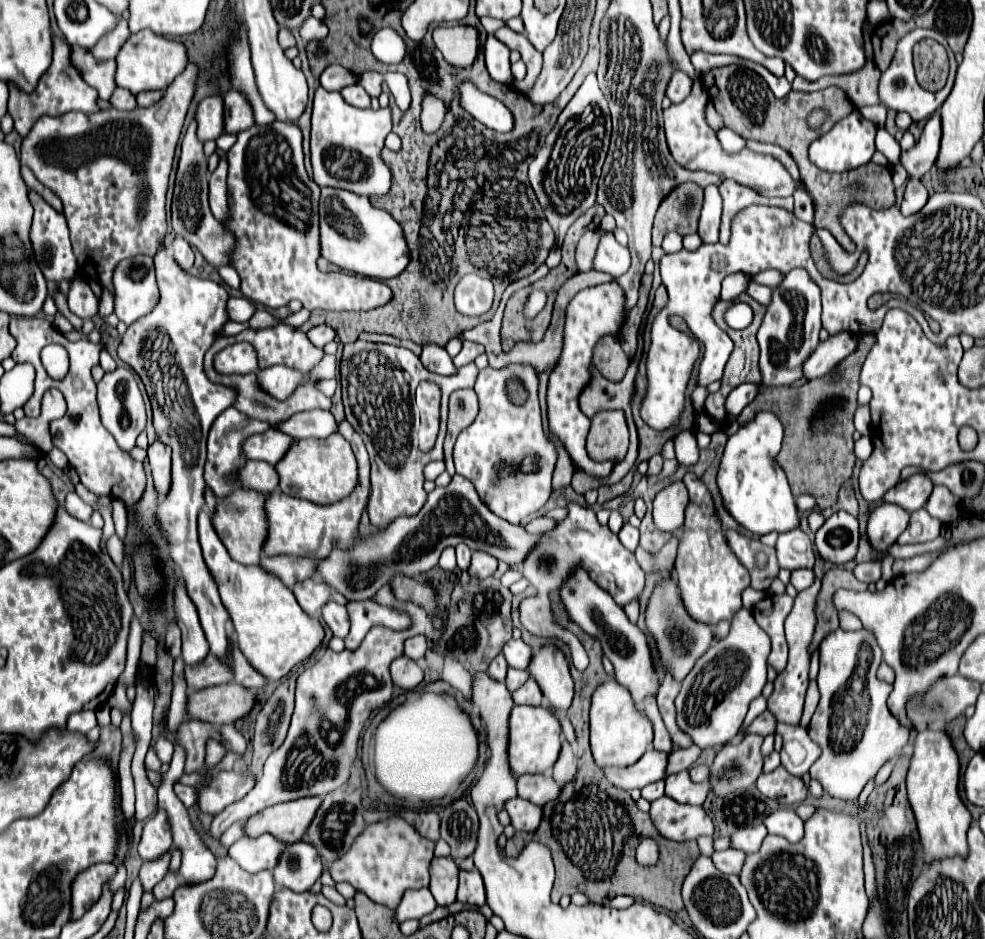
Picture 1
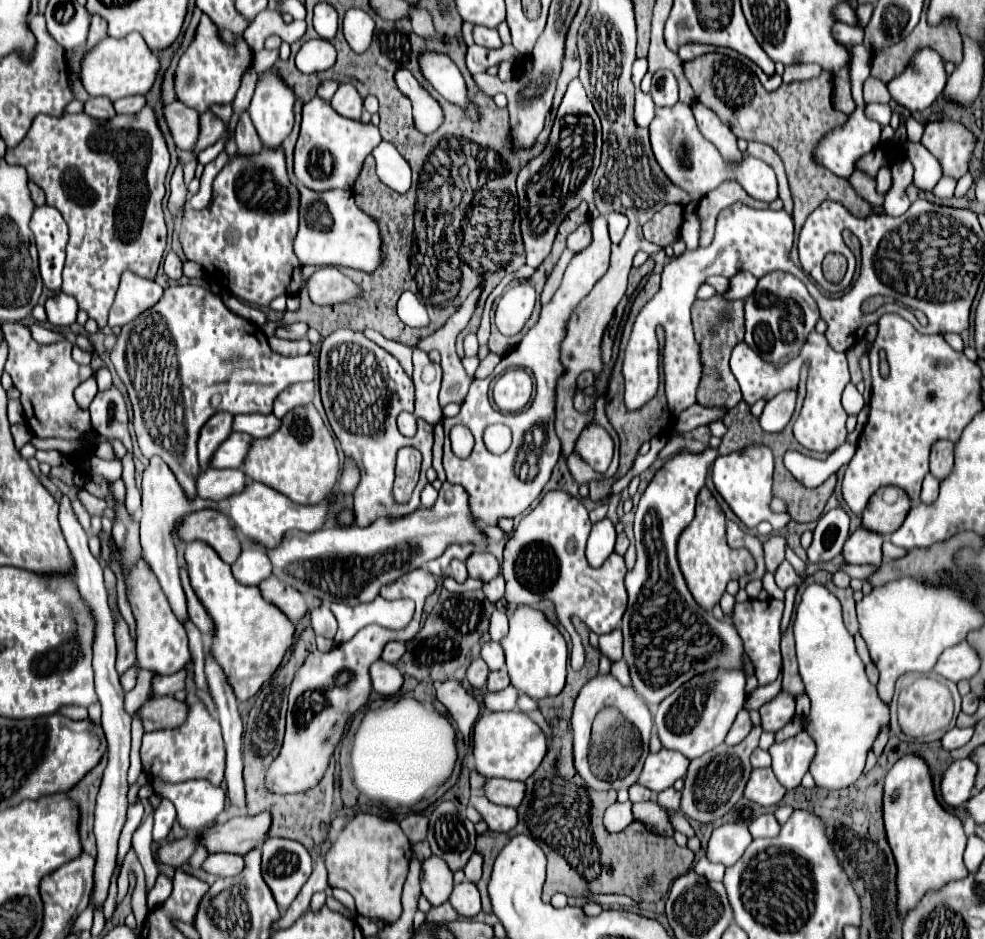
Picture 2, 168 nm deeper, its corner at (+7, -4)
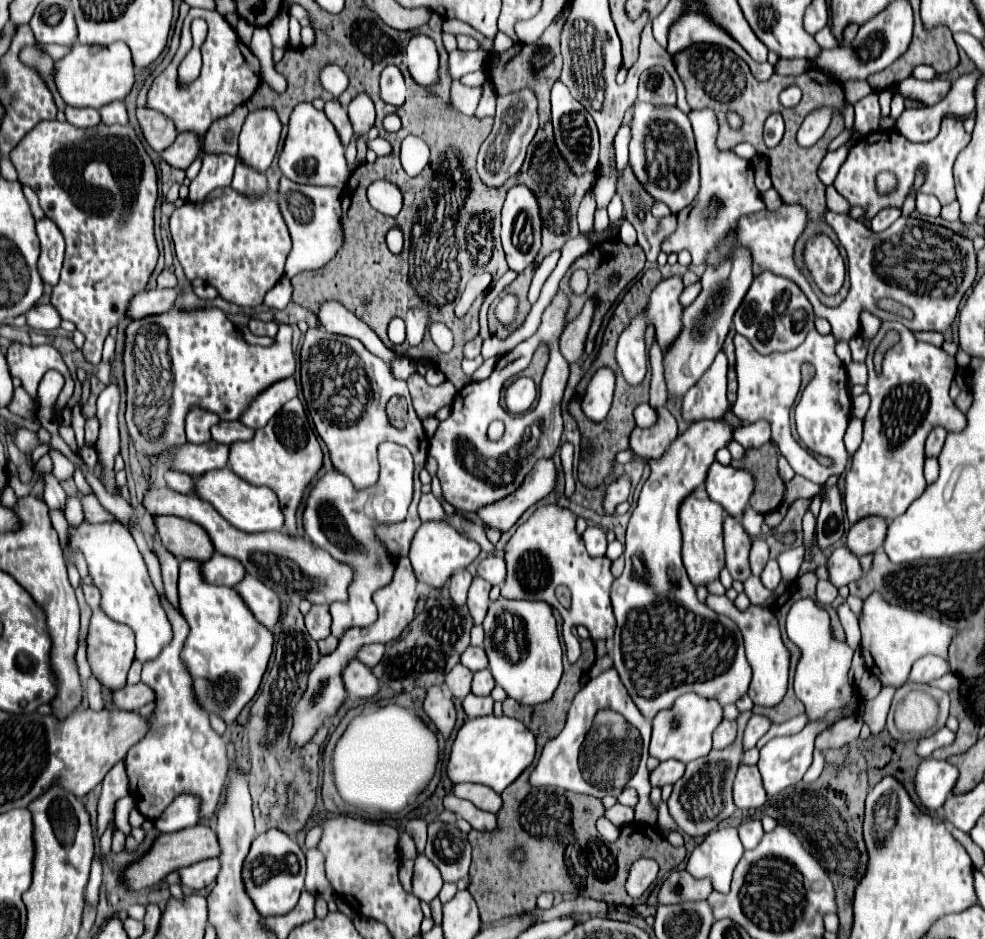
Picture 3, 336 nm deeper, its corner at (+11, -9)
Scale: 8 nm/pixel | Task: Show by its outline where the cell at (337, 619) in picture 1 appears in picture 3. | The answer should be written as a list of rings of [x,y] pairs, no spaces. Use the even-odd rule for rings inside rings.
[[[312,605],[310,613],[304,617],[306,629],[314,641],[326,639],[330,635],[330,611],[324,605]]]

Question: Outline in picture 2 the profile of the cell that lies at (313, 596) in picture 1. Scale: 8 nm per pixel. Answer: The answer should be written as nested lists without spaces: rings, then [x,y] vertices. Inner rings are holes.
[[[266,578],[266,582],[260,582],[258,588],[260,588],[262,598],[266,602],[278,606],[294,624],[298,620],[302,620],[302,616],[306,614],[304,596],[298,590],[294,590],[292,586],[284,586],[276,578]]]

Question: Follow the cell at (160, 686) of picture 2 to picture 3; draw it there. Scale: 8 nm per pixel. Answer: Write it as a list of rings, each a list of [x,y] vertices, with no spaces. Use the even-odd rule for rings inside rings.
[[[138,683],[138,685],[126,685],[122,689],[116,689],[114,691],[114,705],[118,709],[126,709],[126,711],[138,711],[140,707],[144,707],[146,703],[154,701],[156,699],[156,693],[146,687],[144,683]]]

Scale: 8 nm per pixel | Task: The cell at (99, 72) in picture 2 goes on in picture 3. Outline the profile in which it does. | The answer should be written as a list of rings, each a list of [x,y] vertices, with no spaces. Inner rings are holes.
[[[124,41],[112,43],[110,47],[102,47],[102,45],[74,45],[72,51],[56,63],[56,85],[58,91],[62,95],[62,99],[72,105],[72,107],[94,107],[100,109],[112,101],[122,101],[126,99],[126,95],[132,91],[134,87],[134,79],[136,79],[136,71],[134,71],[134,61],[132,61],[132,53],[128,49],[128,45]]]

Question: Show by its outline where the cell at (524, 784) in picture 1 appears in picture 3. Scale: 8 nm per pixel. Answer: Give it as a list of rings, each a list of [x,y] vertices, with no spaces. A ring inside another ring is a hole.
[[[460,783],[460,785],[454,785],[454,795],[460,797],[460,799],[468,799],[478,809],[484,809],[484,811],[490,811],[490,813],[498,813],[502,809],[502,797],[486,785]]]

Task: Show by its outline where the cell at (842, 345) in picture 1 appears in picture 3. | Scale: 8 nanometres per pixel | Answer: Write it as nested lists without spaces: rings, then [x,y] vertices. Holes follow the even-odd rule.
[[[760,419],[756,423],[750,423],[750,425],[744,425],[744,427],[738,427],[738,431],[734,431],[734,441],[738,441],[744,449],[750,449],[750,447],[762,447],[764,443],[770,441],[770,423]]]

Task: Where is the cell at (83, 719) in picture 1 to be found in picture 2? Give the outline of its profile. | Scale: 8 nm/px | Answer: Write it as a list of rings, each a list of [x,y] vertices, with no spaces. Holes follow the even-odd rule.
[[[62,706],[62,710],[58,710],[58,712],[72,718],[72,720],[88,718],[88,708],[84,708],[84,706]]]

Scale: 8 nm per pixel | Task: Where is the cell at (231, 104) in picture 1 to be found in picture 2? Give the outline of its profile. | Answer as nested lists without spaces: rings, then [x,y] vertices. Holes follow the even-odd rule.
[[[212,112],[200,114],[200,134],[196,140],[196,150],[192,150],[192,154],[198,156],[198,152],[212,146],[222,136],[224,136],[224,122],[218,116],[214,116]]]

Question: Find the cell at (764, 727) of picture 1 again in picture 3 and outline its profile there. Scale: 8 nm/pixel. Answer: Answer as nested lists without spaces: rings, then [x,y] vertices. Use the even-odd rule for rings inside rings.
[[[722,721],[714,731],[714,749],[724,749],[736,739],[736,721]]]

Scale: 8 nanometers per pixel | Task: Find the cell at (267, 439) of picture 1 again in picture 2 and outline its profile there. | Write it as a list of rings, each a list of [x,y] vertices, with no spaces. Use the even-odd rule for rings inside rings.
[[[232,432],[214,452],[210,460],[210,468],[240,468],[248,454],[250,442],[252,442],[252,436]]]

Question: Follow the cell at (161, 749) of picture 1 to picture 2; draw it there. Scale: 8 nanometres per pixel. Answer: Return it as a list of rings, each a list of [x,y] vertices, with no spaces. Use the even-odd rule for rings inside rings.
[[[156,780],[152,786],[156,794],[172,800],[176,806],[176,820],[188,832],[198,832],[212,824],[226,804],[226,792],[206,780],[188,780],[174,786]]]

